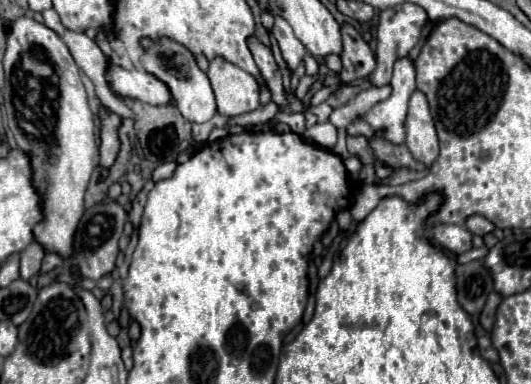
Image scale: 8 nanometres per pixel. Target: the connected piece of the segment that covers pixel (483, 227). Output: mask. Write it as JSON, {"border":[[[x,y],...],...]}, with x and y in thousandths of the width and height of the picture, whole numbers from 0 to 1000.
{"border":[[[891,557],[887,568],[879,568],[876,589],[879,589],[879,599],[887,599],[891,609],[902,609],[902,615],[910,615],[910,609],[917,609],[917,604],[928,599],[928,583],[917,568],[902,563],[902,557]]]}

